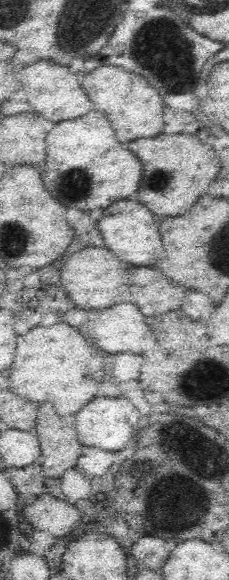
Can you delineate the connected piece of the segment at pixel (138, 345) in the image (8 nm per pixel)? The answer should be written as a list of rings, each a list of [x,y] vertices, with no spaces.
[[[121,302],[99,314],[99,328],[91,336],[109,354],[131,352],[146,358],[155,352],[157,342],[145,322],[139,307]]]

